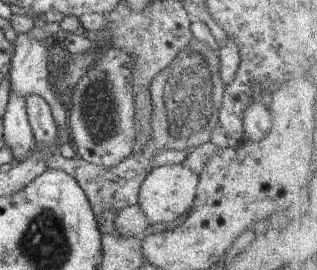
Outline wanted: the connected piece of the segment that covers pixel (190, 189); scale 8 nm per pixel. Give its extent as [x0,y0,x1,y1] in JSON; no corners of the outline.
[138,163,200,224]

